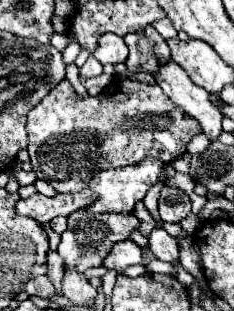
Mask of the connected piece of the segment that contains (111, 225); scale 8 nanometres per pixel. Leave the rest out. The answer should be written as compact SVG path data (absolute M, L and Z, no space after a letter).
M87 210L73 212L67 218L67 230L61 234L61 244L59 244L57 252L61 254L61 258L65 260L65 264L69 268L77 268L83 274L87 268L101 266L101 262L109 254L111 246L115 242L127 240L131 232L139 230L139 224L141 222L133 214L95 214L95 212L87 212Z

